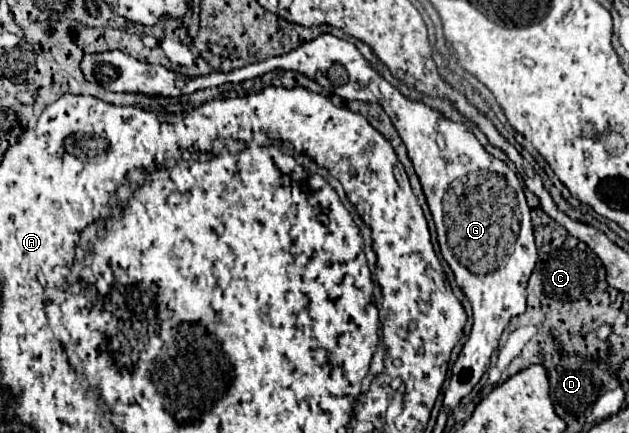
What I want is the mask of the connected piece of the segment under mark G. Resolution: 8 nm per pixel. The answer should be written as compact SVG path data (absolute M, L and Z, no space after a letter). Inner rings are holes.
M323 33L289 53L233 69L229 73L215 71L201 77L185 77L185 87L181 87L181 83L177 83L177 75L173 75L173 71L165 69L163 65L141 63L123 51L85 55L81 61L85 79L91 83L95 79L95 83L109 91L163 97L179 97L197 89L217 87L221 83L241 83L275 69L299 71L343 99L381 103L385 113L391 117L423 185L427 205L437 225L441 253L453 269L457 285L463 289L473 307L471 335L453 365L453 375L443 396L445 407L457 407L459 401L471 393L471 389L487 371L491 353L497 349L499 337L509 319L525 311L525 287L539 255L533 234L531 209L527 205L520 180L503 161L485 151L485 147L477 141L465 123L451 121L425 103L401 95L399 89L387 83L365 61L353 43L331 33ZM509 185L513 185L513 189ZM517 201L521 213L517 209Z

